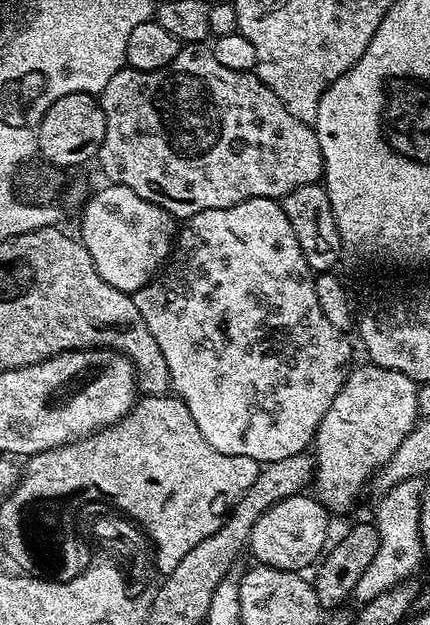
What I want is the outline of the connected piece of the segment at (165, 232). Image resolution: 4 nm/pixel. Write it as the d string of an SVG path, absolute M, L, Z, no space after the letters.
M108 184L105 187L105 190L98 191L93 198L91 195L83 203L84 215L80 218L78 238L83 242L86 252L90 252L90 260L94 260L94 268L98 268L98 276L102 276L106 284L133 295L137 290L148 285L168 261L178 233L178 222L158 204L150 204L150 200L142 200L138 192L130 192L130 188L115 184Z

